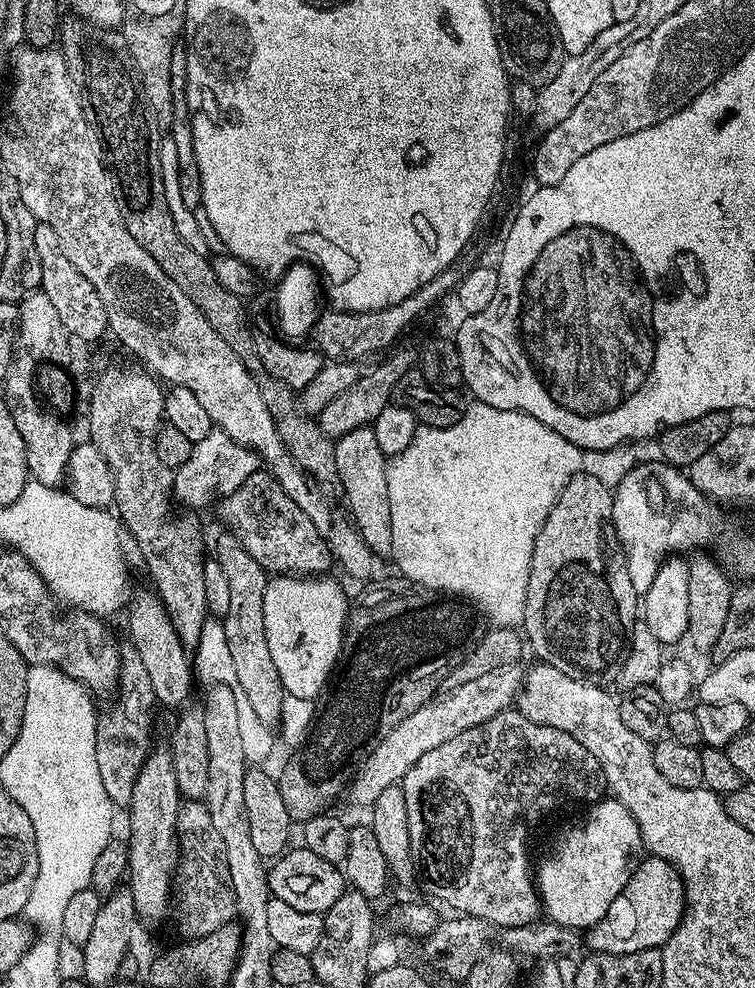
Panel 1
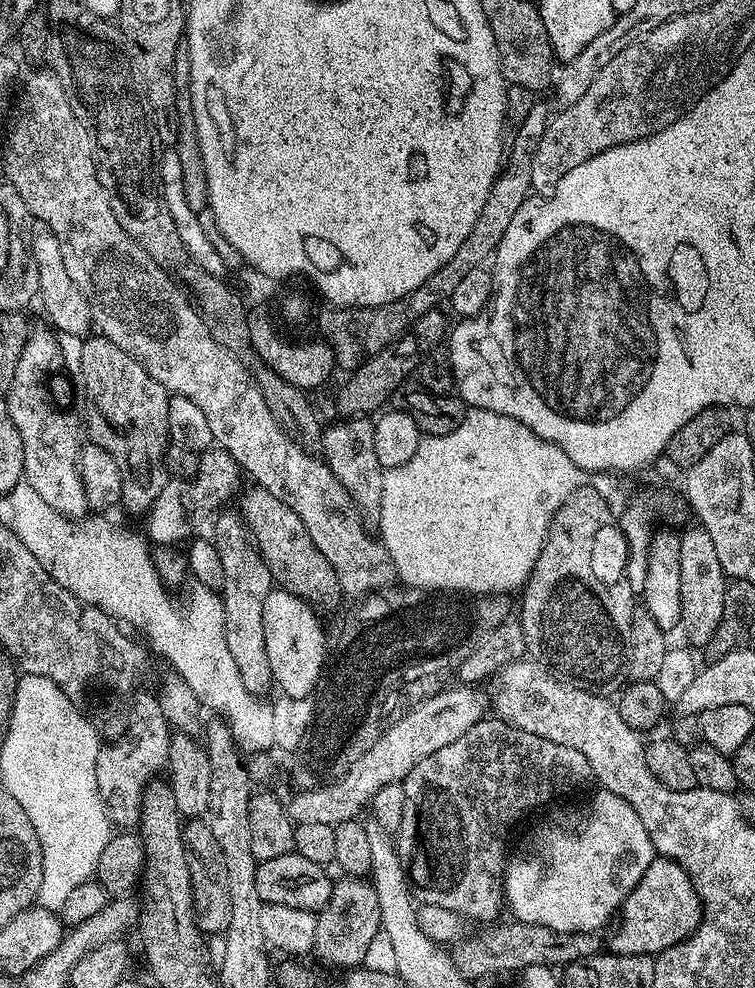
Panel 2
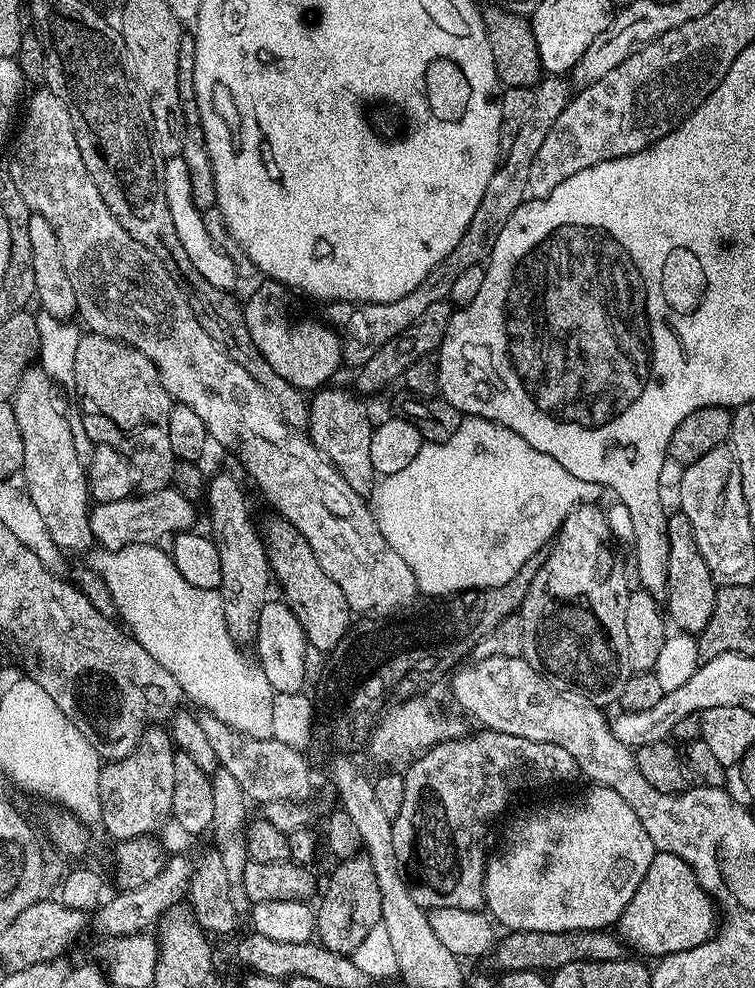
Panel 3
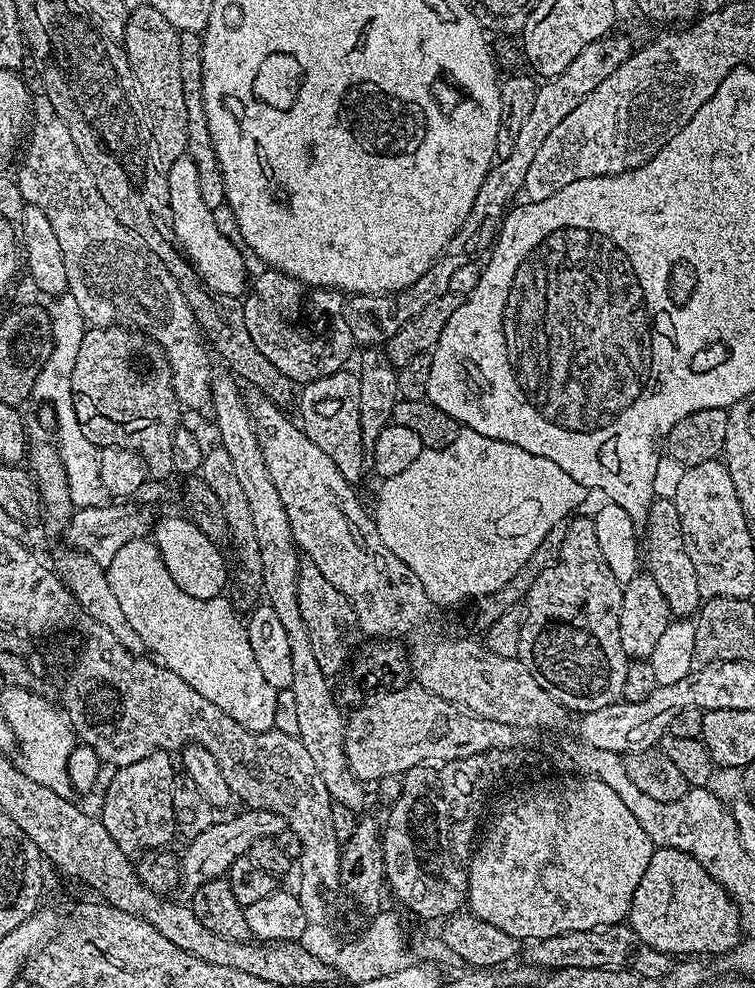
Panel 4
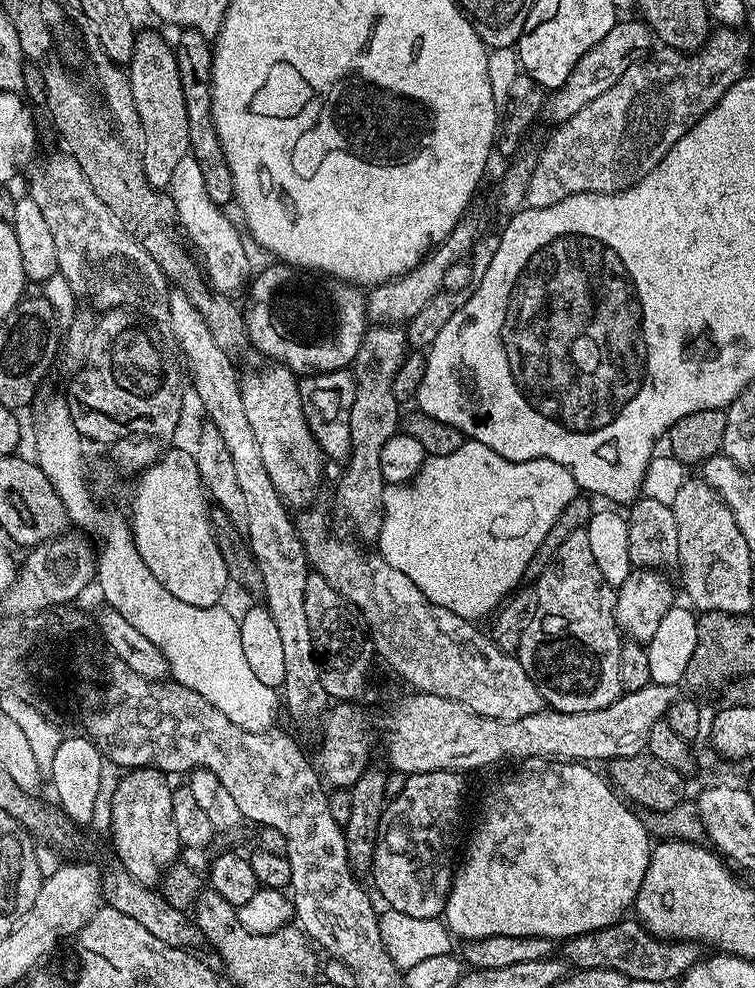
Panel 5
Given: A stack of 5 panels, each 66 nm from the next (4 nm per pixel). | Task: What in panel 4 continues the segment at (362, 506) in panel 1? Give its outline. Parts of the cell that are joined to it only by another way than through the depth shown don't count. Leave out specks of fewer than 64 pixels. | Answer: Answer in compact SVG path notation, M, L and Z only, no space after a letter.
M341 370L326 378L318 378L299 389L300 417L298 417L298 423L300 429L304 431L304 436L310 438L314 446L322 450L322 454L330 457L330 462L338 466L338 470L349 484L356 486L364 476L366 449L362 438L362 422L358 418L360 378L355 371L348 371Z

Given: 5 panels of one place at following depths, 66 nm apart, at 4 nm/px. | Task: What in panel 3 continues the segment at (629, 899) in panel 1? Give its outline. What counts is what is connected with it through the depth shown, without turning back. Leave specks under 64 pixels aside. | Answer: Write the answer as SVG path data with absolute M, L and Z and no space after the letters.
M657 851L650 862L650 870L646 870L646 878L634 890L634 898L630 898L630 906L622 913L618 921L618 935L629 949L637 948L651 958L669 956L682 950L690 950L694 946L702 946L714 935L718 928L718 909L707 890L698 882L694 870L682 858L669 852Z

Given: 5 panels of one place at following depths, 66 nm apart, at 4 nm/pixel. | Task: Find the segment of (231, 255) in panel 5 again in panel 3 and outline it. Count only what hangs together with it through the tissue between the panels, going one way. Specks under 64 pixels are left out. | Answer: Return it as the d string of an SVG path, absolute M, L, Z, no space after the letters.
M180 156L167 157L160 173L163 193L166 194L167 206L170 208L174 230L177 231L182 250L186 251L186 256L190 258L190 262L206 282L224 291L233 291L234 286L239 285L240 282L237 267L230 261L230 257L223 254L222 250L218 250L218 246L207 233L204 215L194 206L194 200L191 197L190 170L187 169L186 162L183 162Z

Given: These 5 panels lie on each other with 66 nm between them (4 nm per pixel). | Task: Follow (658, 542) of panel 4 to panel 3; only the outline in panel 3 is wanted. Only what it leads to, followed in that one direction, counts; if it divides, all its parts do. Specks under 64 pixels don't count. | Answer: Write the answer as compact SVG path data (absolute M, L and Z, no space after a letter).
M676 510L673 512L674 514L671 513L668 516L668 587L666 589L666 612L670 617L671 623L673 620L676 623L675 627L679 631L698 634L706 626L706 622L710 622L710 614L714 614L714 598L716 597L718 585L712 581L710 570L706 566L706 562L694 542L694 530L692 529L690 518L686 518L686 514L682 511Z

